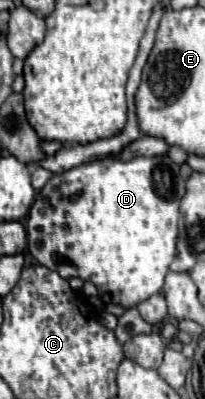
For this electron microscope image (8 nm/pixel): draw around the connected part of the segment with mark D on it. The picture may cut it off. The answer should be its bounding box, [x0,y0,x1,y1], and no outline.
[26,156,184,308]

